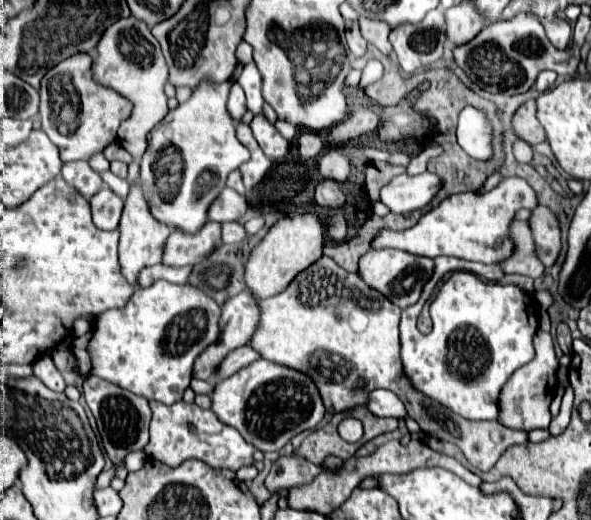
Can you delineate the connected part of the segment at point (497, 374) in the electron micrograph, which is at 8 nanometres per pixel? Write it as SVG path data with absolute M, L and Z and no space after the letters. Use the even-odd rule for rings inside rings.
M449 256L435 258L433 262L435 270L423 287L421 300L415 306L405 308L401 316L399 356L403 374L411 380L415 390L465 420L497 420L499 388L503 388L515 368L527 364L535 356L533 336L539 320L537 304L517 286L483 282L481 278L503 276L503 270L497 264L487 266ZM445 272L451 274L431 302L433 330L429 334L421 334L415 326L418 316Z

